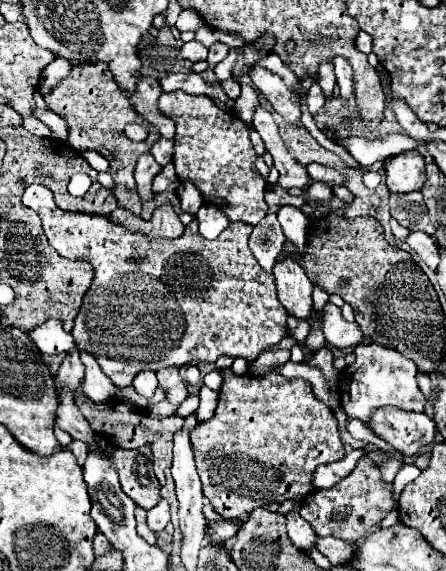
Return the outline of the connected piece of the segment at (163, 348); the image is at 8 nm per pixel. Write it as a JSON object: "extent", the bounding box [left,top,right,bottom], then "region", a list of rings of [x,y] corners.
{"extent":[22,185,288,385],"region":[[[28,185],[22,201],[40,215],[48,243],[62,257],[84,259],[94,267],[94,281],[76,315],[72,337],[80,351],[96,357],[114,385],[130,385],[136,373],[144,369],[160,371],[164,367],[182,367],[200,361],[214,363],[220,355],[254,361],[264,349],[280,343],[288,335],[286,309],[276,297],[274,277],[260,269],[256,257],[252,257],[248,249],[252,225],[230,223],[218,239],[208,241],[198,233],[198,223],[194,219],[178,239],[148,241],[144,233],[124,229],[124,225],[110,221],[110,217],[62,211],[54,203],[52,191],[44,185]]]}

